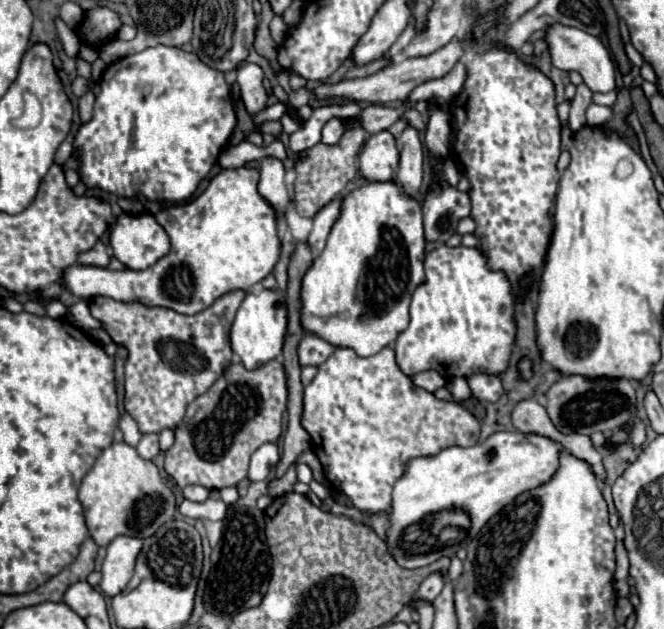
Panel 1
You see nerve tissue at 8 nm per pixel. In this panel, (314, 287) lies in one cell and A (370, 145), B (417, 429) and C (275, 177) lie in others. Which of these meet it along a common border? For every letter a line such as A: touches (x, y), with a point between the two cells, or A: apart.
A: touches (375, 181)
B: touches (361, 355)
C: apart

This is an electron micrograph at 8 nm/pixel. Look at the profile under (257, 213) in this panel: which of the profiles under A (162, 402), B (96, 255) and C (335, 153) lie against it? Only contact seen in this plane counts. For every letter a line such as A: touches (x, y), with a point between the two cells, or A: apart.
A: touches (162, 306)
B: touches (92, 265)
C: apart

